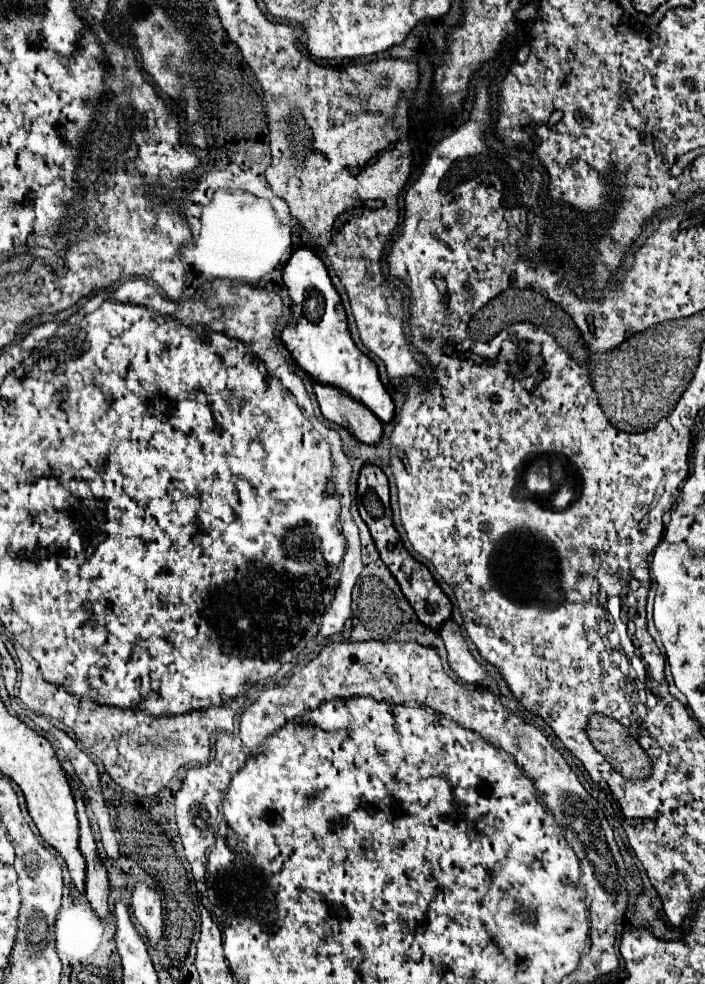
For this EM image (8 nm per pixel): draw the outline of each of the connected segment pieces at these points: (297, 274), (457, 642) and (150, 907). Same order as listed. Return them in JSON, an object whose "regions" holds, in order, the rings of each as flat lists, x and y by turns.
{"regions":[[[302,247,290,257,284,267,284,285,292,299,294,317,284,327,282,341,298,367,308,373,314,383,336,387,342,393,352,395,352,399,368,407,382,423,390,423,394,419,394,403,378,377,378,367,352,341,340,295,334,289,324,263,312,249]],[[446,621,440,629,440,637,446,645,446,651,448,651,448,663,452,667,452,671,466,683,478,683,482,679,488,679,492,677,488,673,488,669,484,665,480,665,472,651,468,649,464,637,462,637,462,631,458,627,456,621]],[[144,881,136,883,132,891,132,909,138,923,148,933,148,943,156,945,162,937,162,901,160,895]]]}

